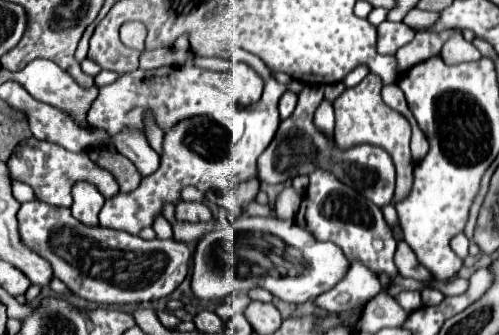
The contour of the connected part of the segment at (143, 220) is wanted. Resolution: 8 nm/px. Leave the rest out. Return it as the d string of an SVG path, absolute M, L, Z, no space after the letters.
M242 51L240 61L252 65L264 79L262 99L258 103L242 107L238 111L238 119L234 119L234 125L230 125L230 129L218 125L210 117L182 119L180 123L176 123L176 127L170 127L164 133L160 167L152 175L144 177L138 189L122 195L118 193L112 199L106 199L100 211L100 225L138 235L144 227L152 227L154 219L162 215L166 203L178 203L182 189L188 185L200 191L230 191L236 189L242 181L258 177L258 157L270 145L280 125L278 99L282 97L284 88L285 91L290 90L299 94L305 84L296 80L292 80L286 86L278 83L274 79L272 69L268 69L268 65L264 65L264 61L252 53Z

